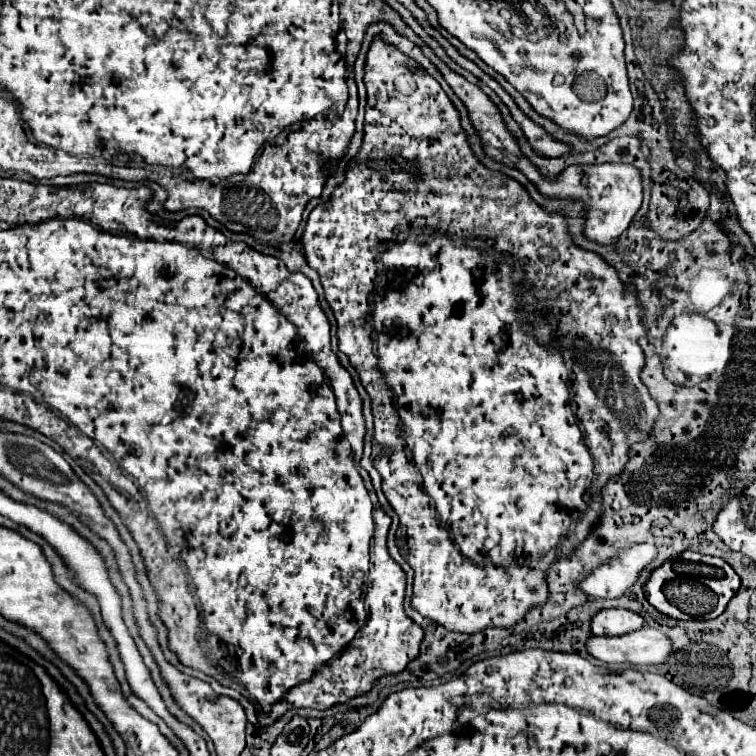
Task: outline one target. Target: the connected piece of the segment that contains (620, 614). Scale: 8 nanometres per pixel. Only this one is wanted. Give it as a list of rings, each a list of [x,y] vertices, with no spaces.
[[[611,608],[611,610],[601,610],[593,620],[591,620],[591,630],[595,636],[623,636],[635,630],[641,630],[645,626],[645,620],[623,608]]]

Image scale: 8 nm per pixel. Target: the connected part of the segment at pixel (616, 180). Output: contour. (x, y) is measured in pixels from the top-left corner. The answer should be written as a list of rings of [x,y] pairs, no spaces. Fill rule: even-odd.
[[[575,164],[565,168],[559,176],[547,178],[539,170],[523,170],[523,174],[537,184],[543,196],[559,196],[559,198],[575,198],[581,200],[589,214],[587,214],[587,228],[585,234],[599,242],[609,244],[619,238],[619,234],[631,224],[637,210],[641,208],[643,200],[643,184],[641,172],[633,164]]]

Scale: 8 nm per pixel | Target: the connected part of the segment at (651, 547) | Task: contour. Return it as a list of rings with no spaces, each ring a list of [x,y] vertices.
[[[637,544],[631,550],[621,552],[609,564],[599,566],[593,574],[589,574],[581,582],[581,590],[589,598],[617,598],[623,596],[627,588],[631,588],[641,570],[657,558],[655,544]]]

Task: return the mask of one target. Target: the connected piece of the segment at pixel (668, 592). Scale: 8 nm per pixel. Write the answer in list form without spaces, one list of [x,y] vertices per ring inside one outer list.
[[[683,552],[675,560],[667,560],[663,566],[653,570],[645,584],[645,598],[661,612],[677,620],[711,620],[725,612],[729,600],[737,594],[741,580],[737,572],[721,558],[705,556],[699,552]]]

